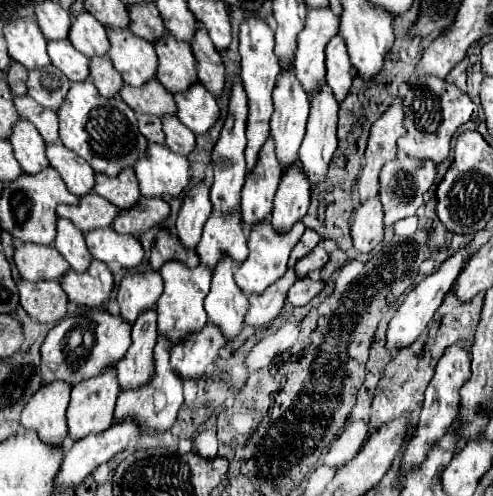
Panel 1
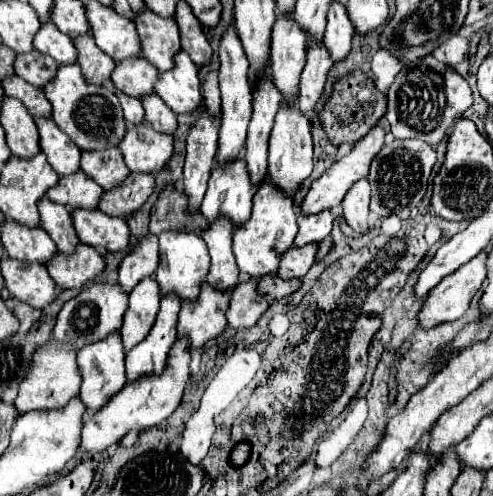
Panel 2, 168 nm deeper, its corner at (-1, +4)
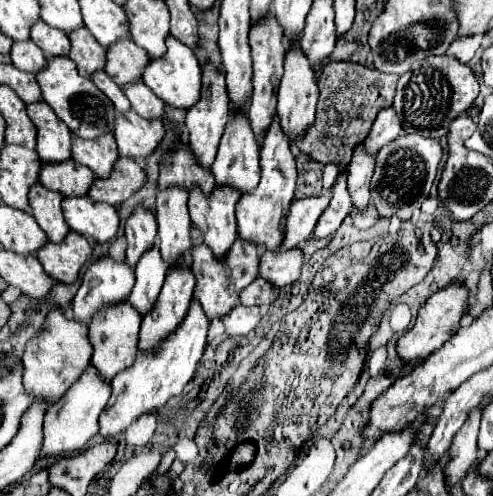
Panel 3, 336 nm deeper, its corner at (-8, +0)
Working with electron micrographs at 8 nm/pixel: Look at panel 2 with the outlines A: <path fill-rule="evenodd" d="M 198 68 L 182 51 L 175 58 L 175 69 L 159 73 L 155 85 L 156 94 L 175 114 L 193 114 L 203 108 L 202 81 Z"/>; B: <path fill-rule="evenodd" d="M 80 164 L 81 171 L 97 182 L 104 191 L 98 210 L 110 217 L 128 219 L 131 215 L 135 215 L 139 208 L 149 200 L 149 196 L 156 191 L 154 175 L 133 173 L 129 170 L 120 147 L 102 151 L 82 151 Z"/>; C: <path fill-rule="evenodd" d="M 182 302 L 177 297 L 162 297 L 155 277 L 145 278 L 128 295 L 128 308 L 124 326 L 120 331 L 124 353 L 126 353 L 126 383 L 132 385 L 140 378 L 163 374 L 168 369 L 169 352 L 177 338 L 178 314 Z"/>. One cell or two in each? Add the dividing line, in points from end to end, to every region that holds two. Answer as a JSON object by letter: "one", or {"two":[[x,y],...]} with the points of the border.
{"A":"one","B":{"two":[[132,171],[115,188],[104,191]]},"C":{"two":[[161,296],[152,328],[126,353]]}}

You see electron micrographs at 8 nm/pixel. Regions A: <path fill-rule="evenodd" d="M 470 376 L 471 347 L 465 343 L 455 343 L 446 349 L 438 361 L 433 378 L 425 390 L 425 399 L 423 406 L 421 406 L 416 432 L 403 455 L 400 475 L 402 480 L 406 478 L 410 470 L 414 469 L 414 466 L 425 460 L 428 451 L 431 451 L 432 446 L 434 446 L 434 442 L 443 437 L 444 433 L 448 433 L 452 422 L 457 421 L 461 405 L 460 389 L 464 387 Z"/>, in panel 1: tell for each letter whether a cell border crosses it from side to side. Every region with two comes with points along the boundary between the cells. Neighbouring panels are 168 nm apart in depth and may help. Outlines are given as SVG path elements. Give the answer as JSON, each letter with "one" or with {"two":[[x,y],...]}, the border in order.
{"A":"one"}

